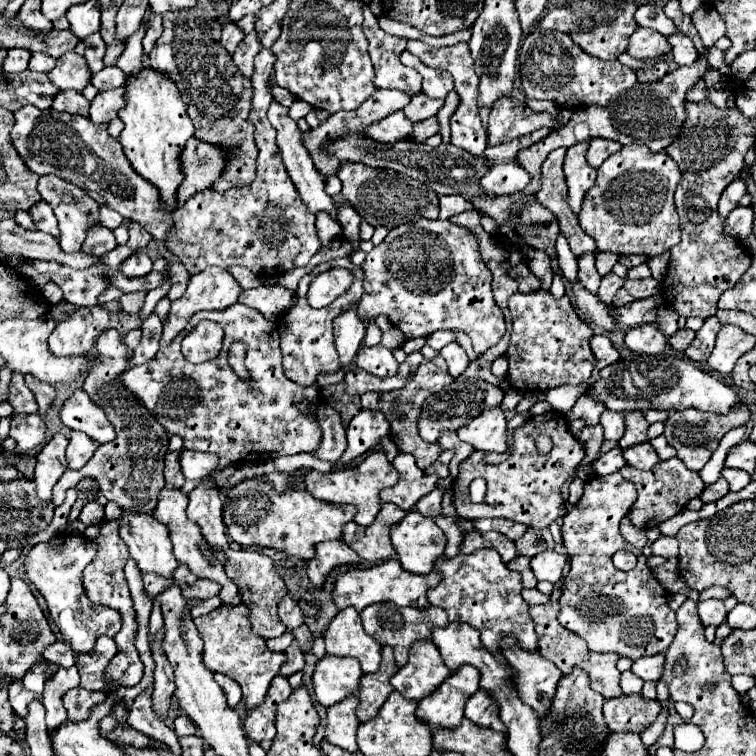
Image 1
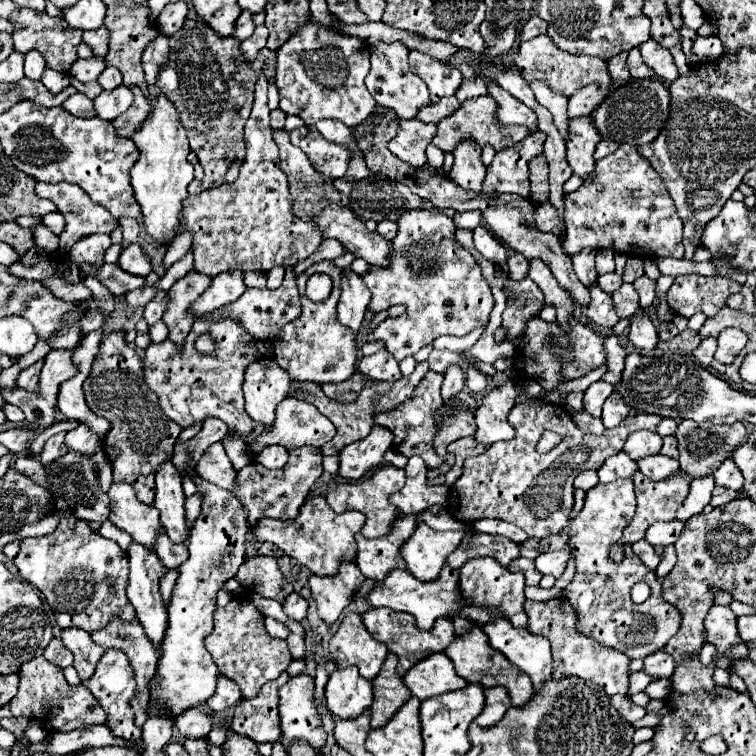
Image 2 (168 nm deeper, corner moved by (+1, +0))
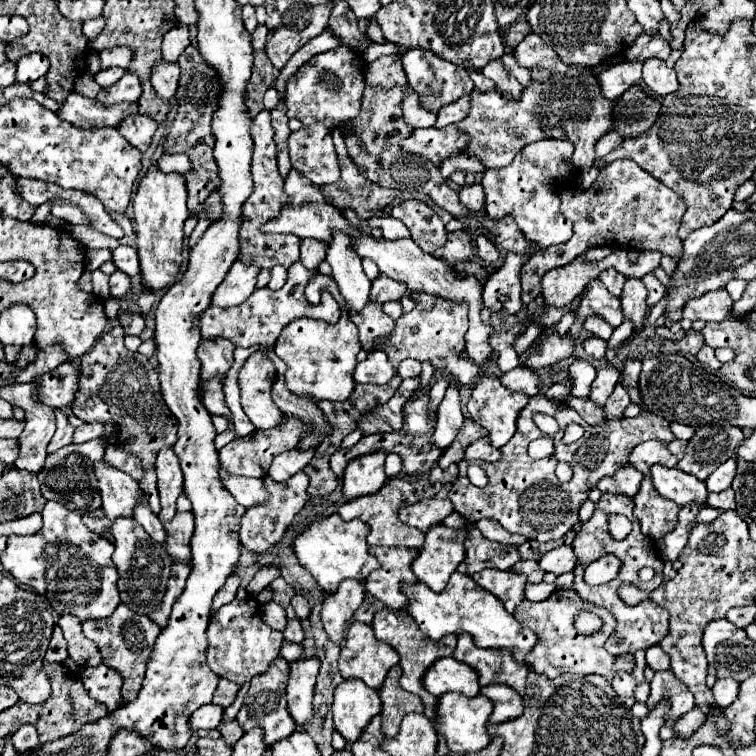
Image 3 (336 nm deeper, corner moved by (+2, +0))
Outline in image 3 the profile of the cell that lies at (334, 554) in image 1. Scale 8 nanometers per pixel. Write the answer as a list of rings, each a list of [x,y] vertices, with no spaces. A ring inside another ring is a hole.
[[[343,580],[335,592],[323,594],[321,622],[333,642],[345,638],[345,624],[365,598],[365,586],[359,580]]]

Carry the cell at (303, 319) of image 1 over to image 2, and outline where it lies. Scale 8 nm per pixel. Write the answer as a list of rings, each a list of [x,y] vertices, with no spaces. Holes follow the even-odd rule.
[[[328,260],[312,264],[298,276],[298,290],[300,290],[300,298],[302,298],[302,316],[296,318],[294,322],[286,324],[280,330],[280,334],[272,340],[274,360],[280,364],[280,368],[284,368],[288,372],[288,376],[292,380],[308,380],[314,384],[326,384],[326,382],[338,384],[342,380],[348,380],[356,372],[356,352],[358,352],[356,334],[350,332],[350,328],[338,324],[338,318],[336,318],[336,304],[340,298],[340,288],[338,288],[340,278],[342,278],[342,270],[336,268]],[[316,272],[328,274],[334,284],[332,294],[322,302],[312,302],[306,296],[306,280]]]

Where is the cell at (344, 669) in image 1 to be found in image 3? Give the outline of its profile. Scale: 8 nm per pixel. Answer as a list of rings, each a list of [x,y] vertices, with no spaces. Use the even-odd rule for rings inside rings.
[[[355,678],[343,680],[335,688],[331,712],[335,728],[347,742],[353,742],[361,734],[361,728],[365,728],[365,724],[381,712],[379,692]]]

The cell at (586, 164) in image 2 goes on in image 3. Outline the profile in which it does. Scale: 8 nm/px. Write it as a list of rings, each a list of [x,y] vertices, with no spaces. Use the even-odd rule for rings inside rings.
[[[571,66],[571,68],[573,68],[573,72],[567,72],[565,76],[551,76],[551,80],[547,80],[545,84],[531,82],[531,86],[523,90],[523,96],[519,102],[513,102],[509,96],[505,96],[497,90],[491,90],[491,92],[473,90],[471,92],[471,108],[469,108],[467,118],[455,124],[469,138],[469,144],[461,154],[479,158],[479,162],[485,168],[501,168],[501,166],[507,166],[515,158],[515,154],[529,142],[543,140],[543,138],[559,138],[559,140],[569,140],[575,146],[575,152],[573,152],[575,168],[579,172],[589,170],[595,162],[597,140],[611,130],[611,110],[615,104],[609,100],[601,100],[595,78],[579,78],[579,72],[577,72],[579,66]]]

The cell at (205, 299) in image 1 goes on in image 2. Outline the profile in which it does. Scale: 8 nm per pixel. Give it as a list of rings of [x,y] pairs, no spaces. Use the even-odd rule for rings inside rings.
[[[232,270],[232,272],[222,272],[212,278],[212,286],[192,304],[190,314],[192,316],[204,316],[212,312],[214,308],[222,308],[234,300],[238,300],[246,290],[244,284],[244,272],[242,270]]]

